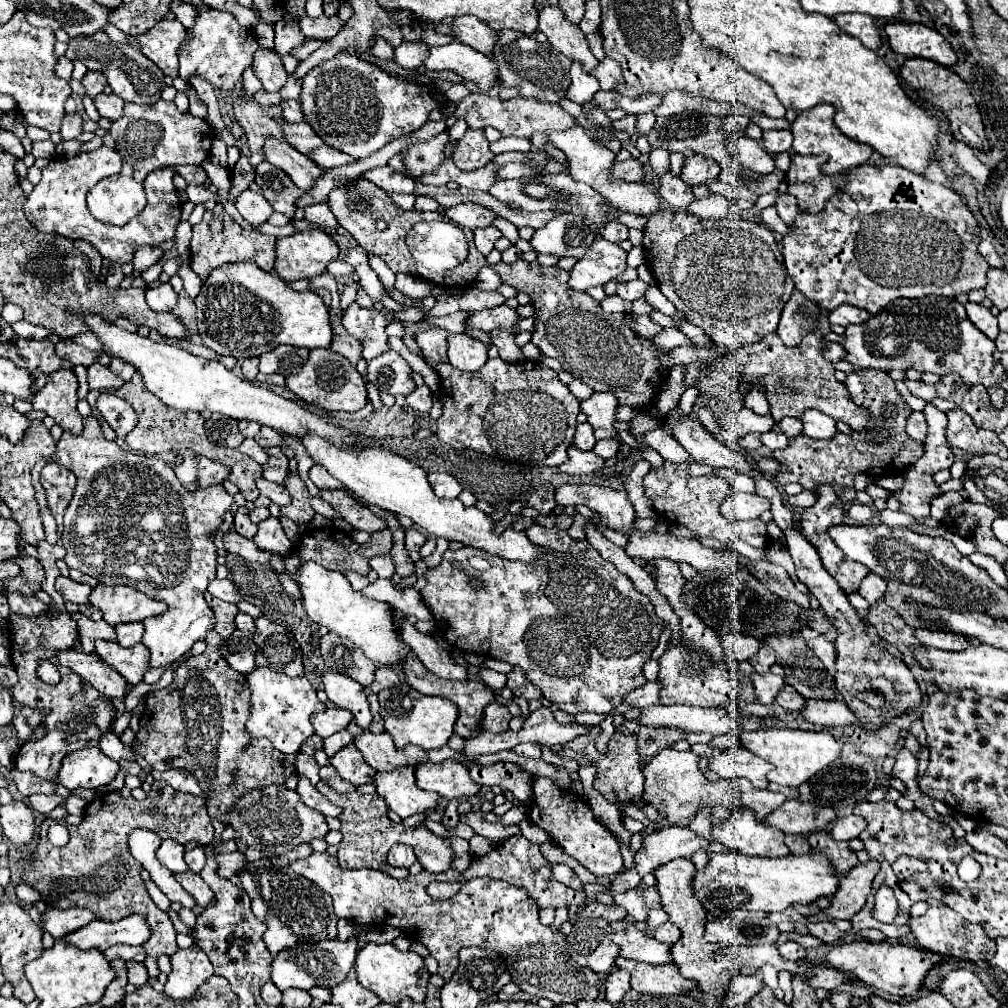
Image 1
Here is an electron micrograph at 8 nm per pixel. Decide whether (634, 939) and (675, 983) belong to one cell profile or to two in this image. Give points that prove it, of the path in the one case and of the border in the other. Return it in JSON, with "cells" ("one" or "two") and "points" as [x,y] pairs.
{"cells":"two","points":[[619,955],[622,956],[622,958],[637,960],[638,962],[647,962],[653,964],[654,966],[660,964],[673,963]]}

